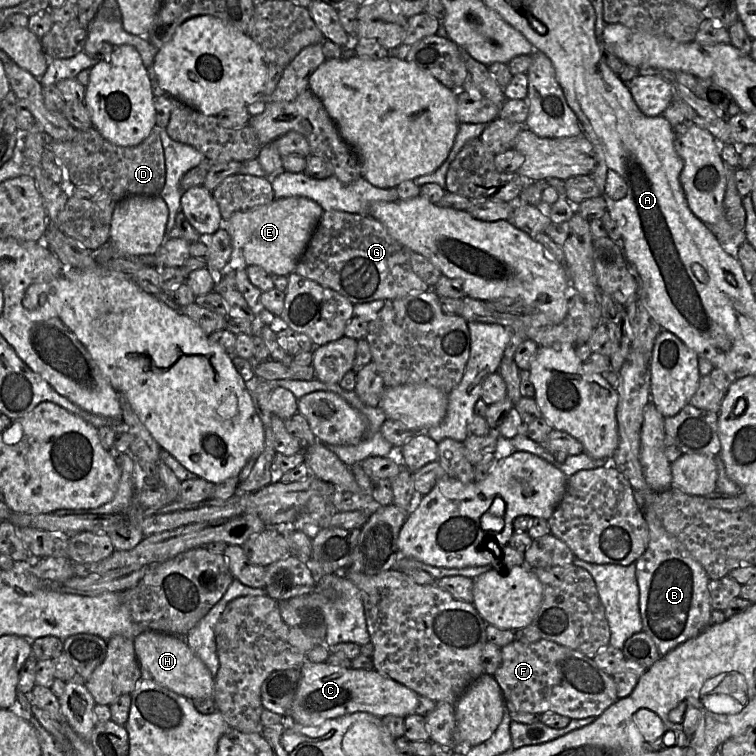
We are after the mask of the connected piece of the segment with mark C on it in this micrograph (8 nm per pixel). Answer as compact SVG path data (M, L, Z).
M306 661L300 674L291 708L285 716L297 724L315 724L356 712L367 712L381 719L389 715L405 718L416 712L420 701L416 692L374 669L346 669Z

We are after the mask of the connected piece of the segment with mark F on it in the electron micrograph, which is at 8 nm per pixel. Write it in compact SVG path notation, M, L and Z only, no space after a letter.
M515 639L501 647L501 654L501 664L493 677L501 688L509 713L554 712L571 720L597 718L618 700L613 677L576 650L550 640L524 643Z

